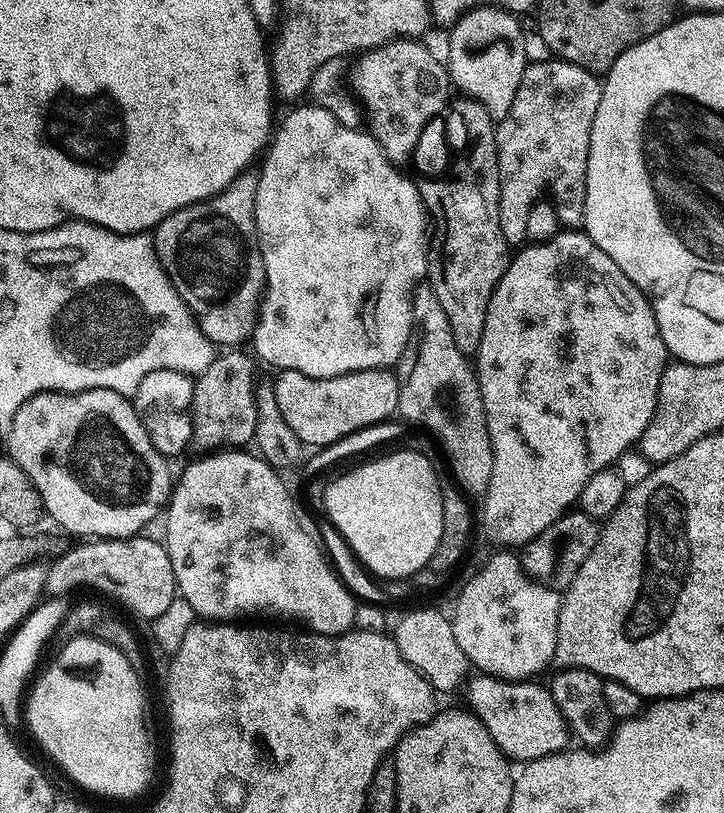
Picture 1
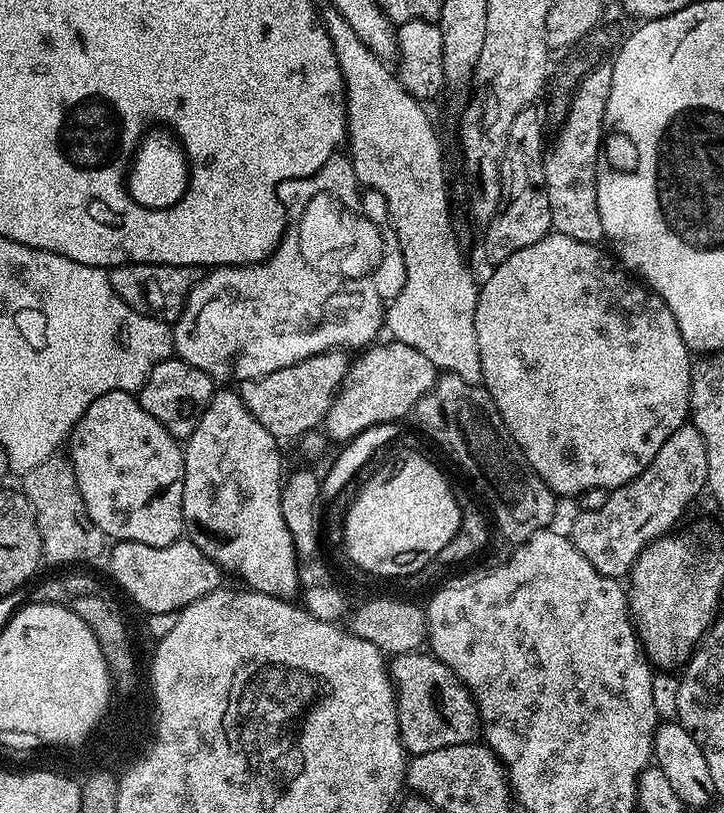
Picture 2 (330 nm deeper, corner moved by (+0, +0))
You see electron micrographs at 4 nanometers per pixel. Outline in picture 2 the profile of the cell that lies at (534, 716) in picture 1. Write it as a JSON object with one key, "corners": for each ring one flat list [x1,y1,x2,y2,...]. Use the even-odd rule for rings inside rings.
{"corners":[[424,650,393,655,390,671,396,685,396,713,405,752,412,756,430,754,430,750,446,746,471,744,481,735,480,711,472,693,437,656]]}

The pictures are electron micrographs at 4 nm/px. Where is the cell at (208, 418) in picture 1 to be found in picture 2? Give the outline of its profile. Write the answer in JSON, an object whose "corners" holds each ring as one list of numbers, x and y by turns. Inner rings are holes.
{"corners":[[344,350,314,354,294,366,274,370,274,374,241,380,238,391,246,410,250,410,250,414,254,414,254,418,258,418,277,441,296,442,323,425,324,415,330,410,336,392,346,378,349,363,349,353]]}

